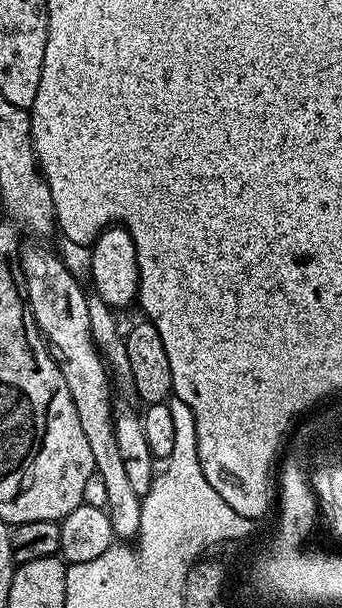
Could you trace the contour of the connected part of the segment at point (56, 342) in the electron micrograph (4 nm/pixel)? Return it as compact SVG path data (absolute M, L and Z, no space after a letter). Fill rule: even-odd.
M23 244L19 250L18 265L24 282L27 307L68 384L68 393L72 393L76 417L80 417L84 437L88 437L88 446L92 448L95 472L104 477L108 493L104 510L112 521L115 536L122 541L137 540L142 496L136 493L136 489L132 489L128 473L124 470L124 461L120 461L120 445L114 436L116 407L110 404L112 385L107 366L92 337L87 292L64 264L50 250L40 245Z

